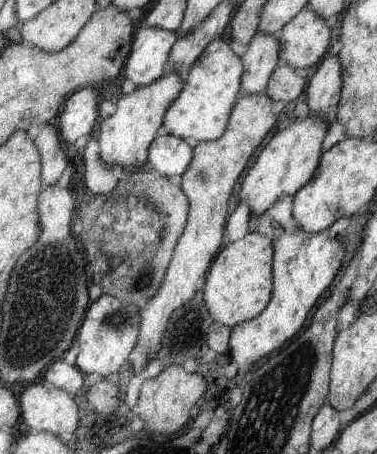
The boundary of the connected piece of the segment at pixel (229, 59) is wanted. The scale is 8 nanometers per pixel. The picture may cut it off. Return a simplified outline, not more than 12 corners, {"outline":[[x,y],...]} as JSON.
{"outline":[[213,40],[185,77],[164,125],[190,142],[219,139],[244,62]]}

